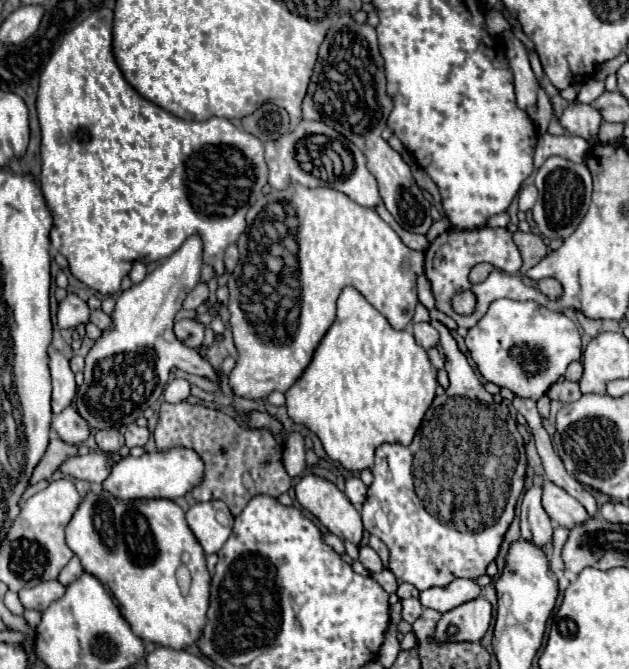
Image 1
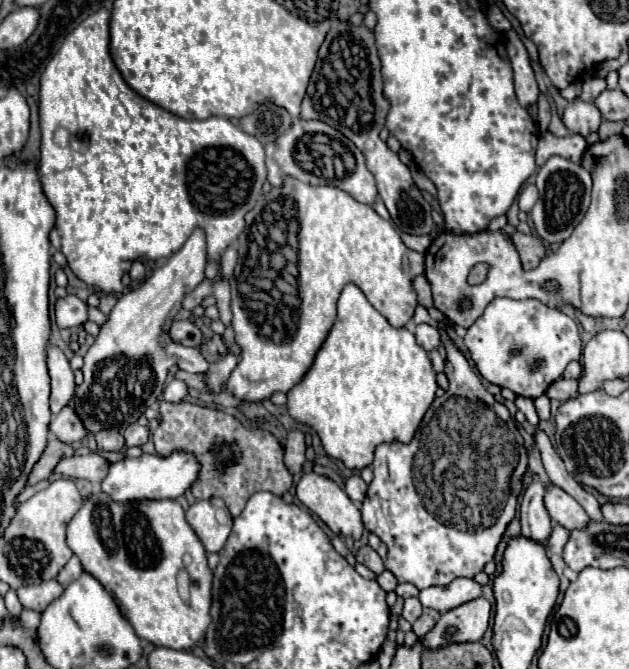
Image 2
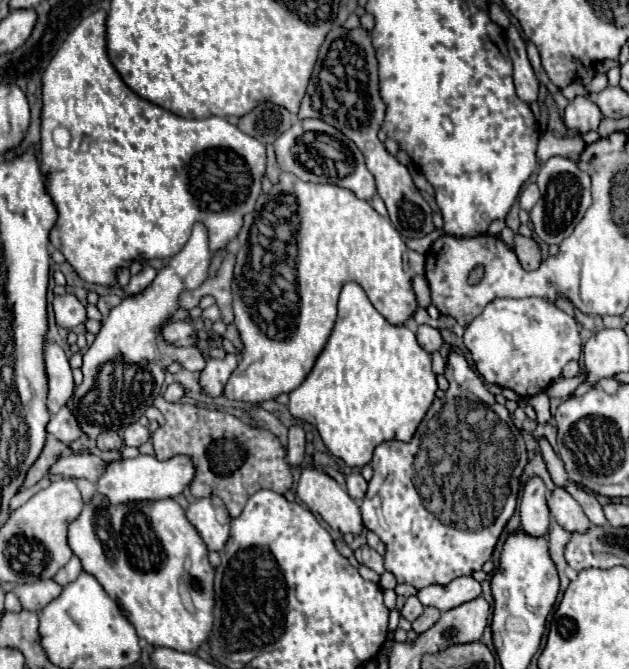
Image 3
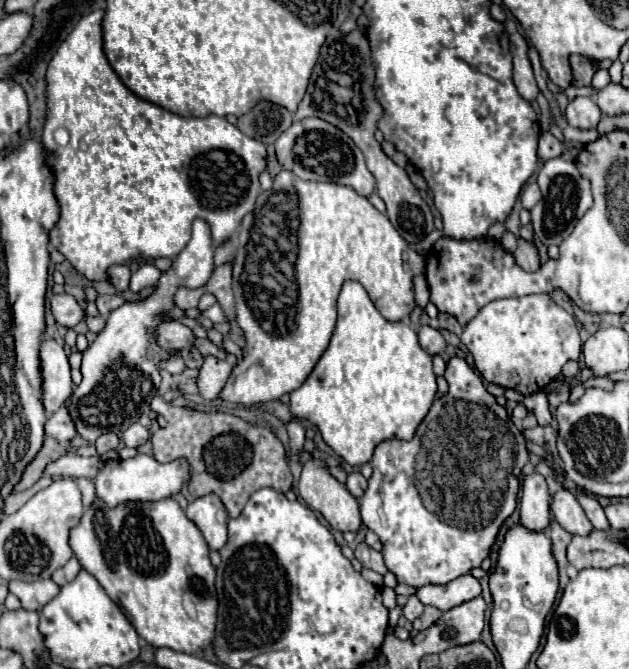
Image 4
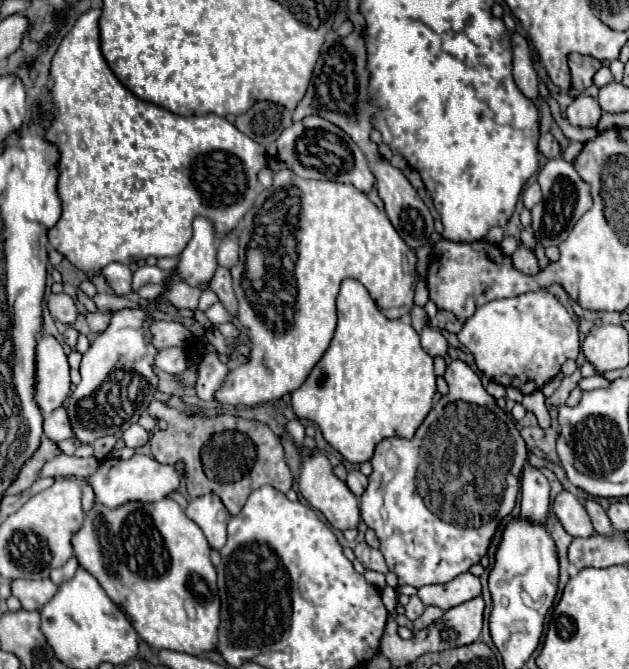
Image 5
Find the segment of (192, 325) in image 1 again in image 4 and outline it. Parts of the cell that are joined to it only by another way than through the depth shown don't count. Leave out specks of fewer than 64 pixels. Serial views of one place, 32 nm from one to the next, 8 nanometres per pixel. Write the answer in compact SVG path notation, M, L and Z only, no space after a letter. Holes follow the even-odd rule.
M160 322L156 326L156 342L160 348L190 348L194 344L194 334L180 322Z

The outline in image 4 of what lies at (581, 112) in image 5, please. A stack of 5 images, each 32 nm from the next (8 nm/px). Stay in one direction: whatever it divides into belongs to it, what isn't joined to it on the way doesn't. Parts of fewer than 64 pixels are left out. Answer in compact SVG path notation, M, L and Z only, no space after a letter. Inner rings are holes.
M578 96L566 108L566 120L574 128L596 128L600 120L600 108L592 98Z

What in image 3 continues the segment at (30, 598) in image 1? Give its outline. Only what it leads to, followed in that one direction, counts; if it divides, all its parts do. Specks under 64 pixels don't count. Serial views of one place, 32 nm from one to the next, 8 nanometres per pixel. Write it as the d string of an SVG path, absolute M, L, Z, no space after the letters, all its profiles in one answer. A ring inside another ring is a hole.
M42 580L36 584L8 584L8 590L20 598L24 610L40 612L62 592L62 586L58 586L54 580Z

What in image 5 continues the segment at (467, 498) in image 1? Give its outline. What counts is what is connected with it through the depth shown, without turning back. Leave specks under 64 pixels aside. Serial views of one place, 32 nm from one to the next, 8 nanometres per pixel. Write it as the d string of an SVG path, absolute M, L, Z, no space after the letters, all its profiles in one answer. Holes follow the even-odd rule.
M450 362L444 380L450 388L448 394L442 396L442 400L430 410L412 440L392 436L376 446L376 452L370 460L370 484L362 494L360 512L364 512L364 522L376 532L380 552L386 558L388 570L396 572L400 586L408 584L422 588L426 584L446 584L448 580L466 572L472 564L478 564L486 554L500 520L514 508L518 480L528 458L526 444L520 432L514 428L512 418L498 410L496 400L484 390L480 376L474 374L466 362ZM448 448L460 448L460 454L438 454L438 450Z

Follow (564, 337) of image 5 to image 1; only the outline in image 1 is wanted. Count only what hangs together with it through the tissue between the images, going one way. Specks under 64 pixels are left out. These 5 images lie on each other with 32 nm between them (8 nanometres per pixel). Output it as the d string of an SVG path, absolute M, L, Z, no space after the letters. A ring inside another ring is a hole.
M494 300L478 324L468 330L464 340L486 382L532 400L544 396L546 390L564 376L568 364L582 356L578 326L562 312L548 310L532 300Z

